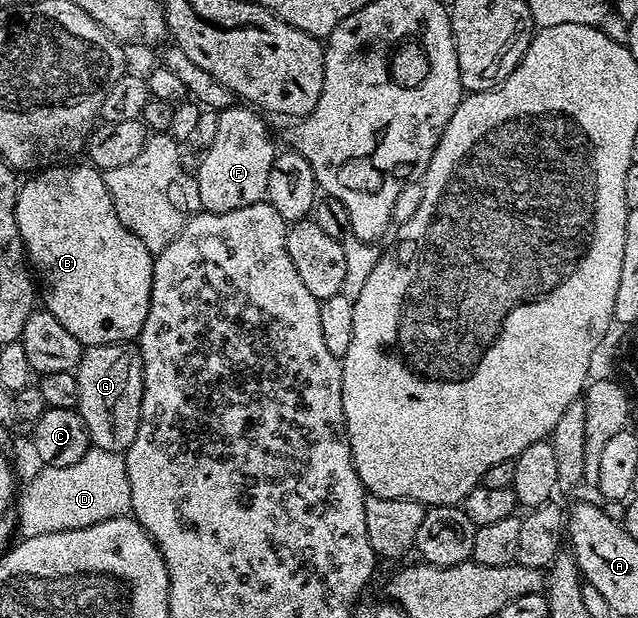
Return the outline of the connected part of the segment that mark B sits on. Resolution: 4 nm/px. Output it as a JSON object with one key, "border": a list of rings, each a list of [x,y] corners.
{"border":[[[57,164],[48,167],[47,170],[35,171],[31,176],[25,177],[28,178],[25,182],[23,179],[22,185],[16,191],[16,223],[18,224],[18,232],[24,241],[27,261],[38,279],[43,305],[52,313],[54,320],[58,320],[58,324],[62,324],[62,328],[66,328],[66,332],[70,332],[70,336],[79,340],[81,346],[87,348],[89,346],[105,346],[115,342],[132,342],[139,339],[142,324],[146,324],[146,312],[150,308],[150,292],[152,291],[154,255],[149,252],[142,239],[134,236],[134,232],[130,232],[130,228],[126,228],[126,224],[122,224],[122,220],[118,220],[118,212],[114,212],[114,200],[104,183],[104,174],[91,164],[72,165],[76,164]]]}

